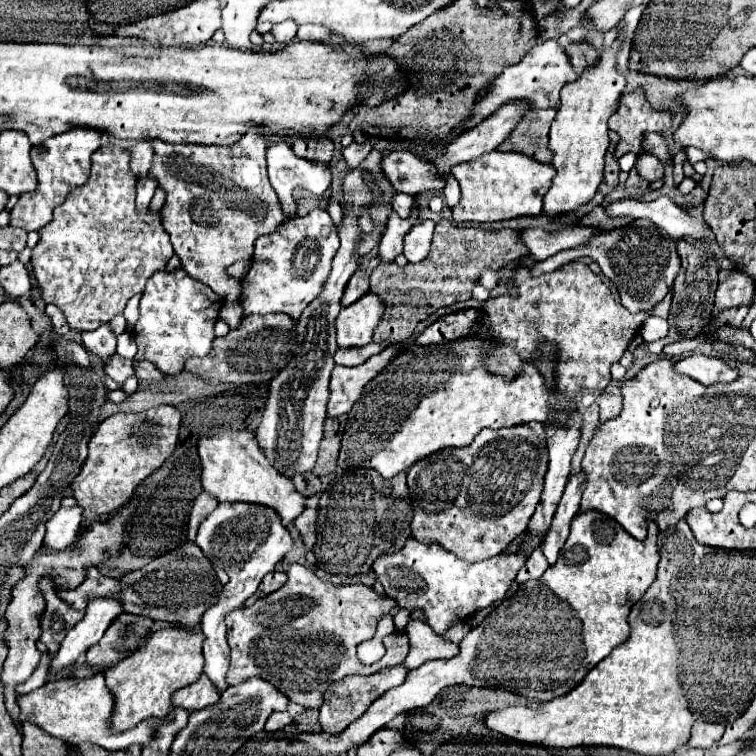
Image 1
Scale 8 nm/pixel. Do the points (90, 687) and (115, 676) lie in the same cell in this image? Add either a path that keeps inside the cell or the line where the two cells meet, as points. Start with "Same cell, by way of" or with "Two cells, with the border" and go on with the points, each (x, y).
Two cells, with the border (102, 671), (106, 687), (111, 692), (114, 700), (113, 711), (110, 717), (110, 729), (113, 732), (121, 733), (138, 726), (141, 722), (147, 721)

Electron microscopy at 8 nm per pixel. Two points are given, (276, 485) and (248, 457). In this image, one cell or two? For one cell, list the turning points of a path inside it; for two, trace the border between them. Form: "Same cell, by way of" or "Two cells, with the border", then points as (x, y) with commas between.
Same cell, by way of (270, 479)

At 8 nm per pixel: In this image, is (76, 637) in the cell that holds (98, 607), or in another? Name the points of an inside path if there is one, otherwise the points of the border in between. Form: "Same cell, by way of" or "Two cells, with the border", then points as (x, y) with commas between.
Same cell, by way of (94, 625)

